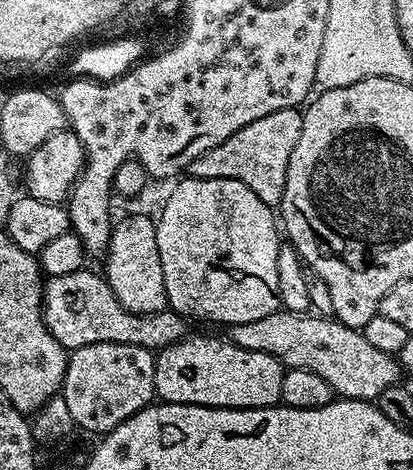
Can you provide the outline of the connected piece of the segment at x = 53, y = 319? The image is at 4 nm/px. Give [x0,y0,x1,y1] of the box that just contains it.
[44,267,189,351]

